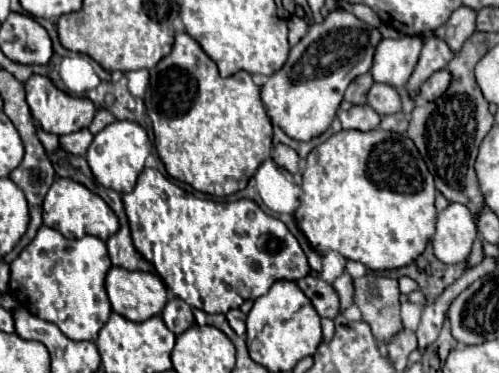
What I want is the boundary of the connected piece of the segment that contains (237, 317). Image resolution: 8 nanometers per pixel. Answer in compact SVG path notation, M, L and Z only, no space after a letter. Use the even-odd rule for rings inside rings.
M237 308L237 310L229 310L227 312L227 320L229 320L229 326L237 332L237 336L245 336L245 314Z

